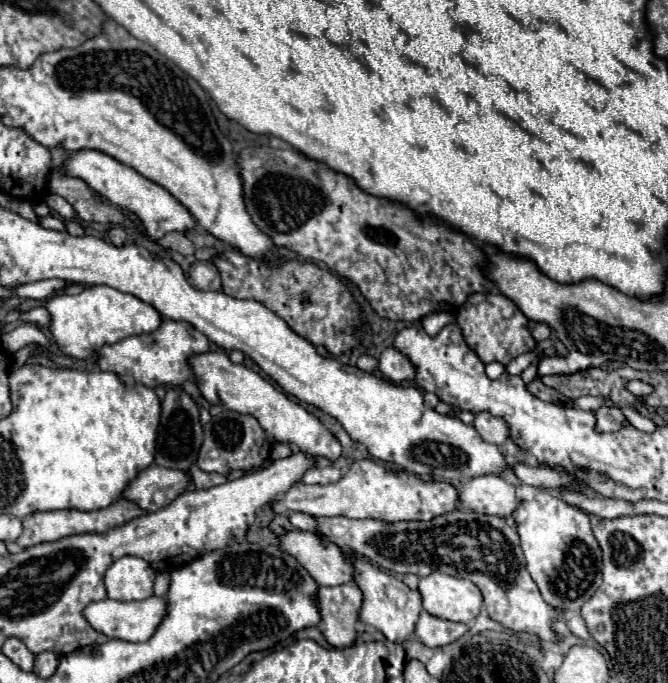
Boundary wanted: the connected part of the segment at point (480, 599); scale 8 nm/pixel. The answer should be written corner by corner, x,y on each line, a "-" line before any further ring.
432,572
420,578
422,606
436,618
470,624
484,606
484,596
470,580
460,580
442,572

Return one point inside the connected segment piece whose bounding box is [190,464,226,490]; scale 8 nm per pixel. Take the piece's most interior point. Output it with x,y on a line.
202,480

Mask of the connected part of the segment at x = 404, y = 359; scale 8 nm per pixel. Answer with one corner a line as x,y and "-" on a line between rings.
394,346
386,348
380,356
380,368
378,368
388,380
400,384
406,380
414,380
416,378
416,366
412,364
412,360
408,360
408,356
404,356
404,352
396,350

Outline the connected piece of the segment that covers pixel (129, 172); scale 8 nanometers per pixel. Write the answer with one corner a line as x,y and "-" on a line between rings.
98,150
72,152
66,162
64,172
68,176
82,178
92,190
96,190
98,194
108,198
112,204
136,214
140,218
140,222
144,224
146,234
152,240
158,240
168,232
188,232
198,226
194,216
188,212
188,208
184,208
184,204
180,204
166,188
160,188
160,184
140,176
134,168
120,164
118,160
114,160
112,156
108,156
104,152
98,152

